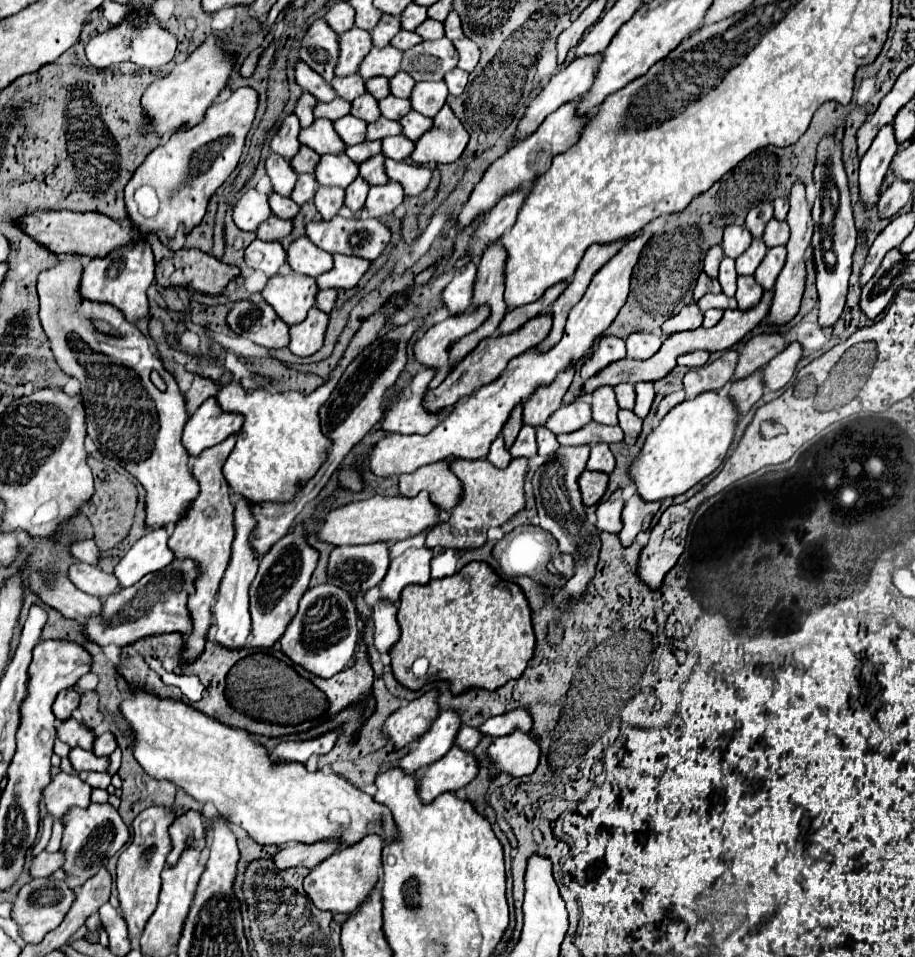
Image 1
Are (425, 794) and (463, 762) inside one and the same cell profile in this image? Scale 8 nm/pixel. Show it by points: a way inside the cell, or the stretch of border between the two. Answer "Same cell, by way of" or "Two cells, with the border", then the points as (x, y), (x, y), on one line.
Same cell, by way of (436, 771)

